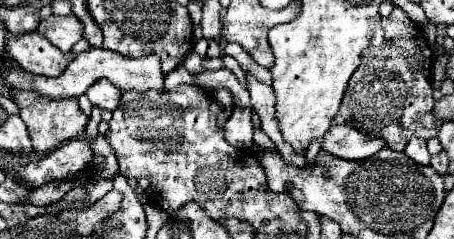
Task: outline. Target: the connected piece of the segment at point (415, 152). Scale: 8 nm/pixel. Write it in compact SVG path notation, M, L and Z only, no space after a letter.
M410 139L408 145L406 145L406 149L404 149L404 153L412 161L416 161L420 165L430 165L430 153L426 149L426 141L424 139Z

